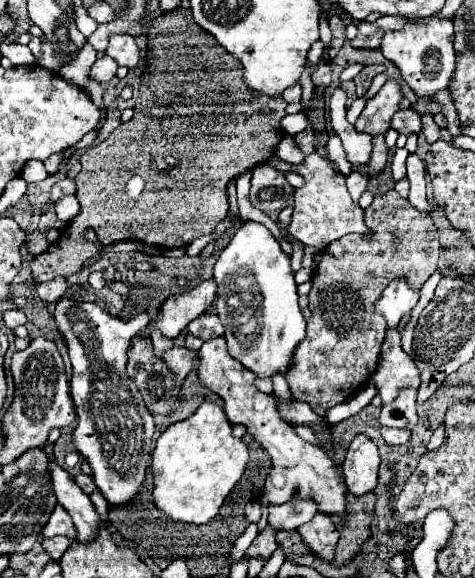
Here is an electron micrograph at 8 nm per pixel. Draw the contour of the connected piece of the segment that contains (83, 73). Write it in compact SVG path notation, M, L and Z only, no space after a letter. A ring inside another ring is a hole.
M86 44L82 50L76 52L76 56L74 56L70 62L66 62L66 64L60 68L60 76L62 76L68 84L86 88L86 84L94 82L94 80L90 78L90 68L92 68L94 62L96 62L96 50L92 50L92 46Z

